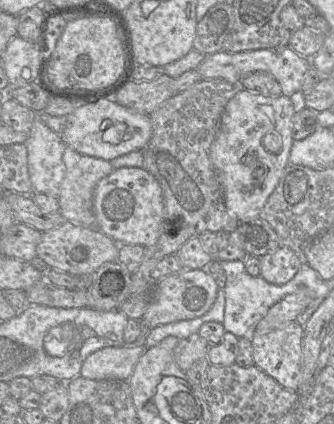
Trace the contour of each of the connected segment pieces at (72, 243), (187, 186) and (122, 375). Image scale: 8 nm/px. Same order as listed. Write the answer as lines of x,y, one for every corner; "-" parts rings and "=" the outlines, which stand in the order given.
69,221
43,232
36,251
37,257
49,268
75,276
93,274
105,262
118,261
120,252
116,242
97,228
86,228
=
201,80
188,89
173,95
149,114
152,135
149,142
139,151
143,155
142,168
152,174
161,186
165,215
158,240
154,244
144,247
143,260
138,270
132,274
129,298
149,290
155,284
152,282
151,273
158,262
166,256
175,254
191,238
198,237
205,231
231,233
236,230
239,220
225,206
222,187
210,159
210,147
218,133
226,104
243,89
244,86
240,80
=
145,346
102,348
86,358
80,375
92,380
128,381
146,349

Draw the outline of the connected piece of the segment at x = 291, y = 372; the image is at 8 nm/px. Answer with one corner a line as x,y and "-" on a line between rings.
294,321
267,334
251,334
254,365
293,391
301,384
303,329

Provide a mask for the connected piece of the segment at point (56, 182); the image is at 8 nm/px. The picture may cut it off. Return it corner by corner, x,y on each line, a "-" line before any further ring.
37,113
25,142
28,173
34,193
59,197
66,166
63,154
66,144
61,134
46,126

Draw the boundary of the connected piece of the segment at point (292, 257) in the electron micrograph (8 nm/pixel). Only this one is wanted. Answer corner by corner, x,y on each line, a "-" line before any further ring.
280,247
273,253
260,256
259,259
260,276
274,285
289,282
304,262
302,256
288,247

